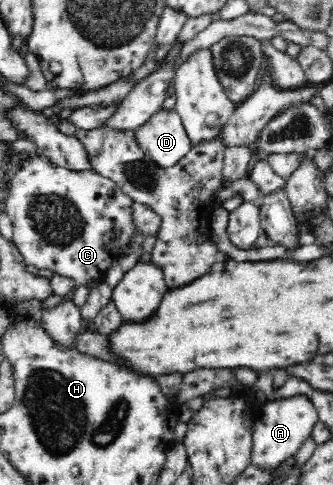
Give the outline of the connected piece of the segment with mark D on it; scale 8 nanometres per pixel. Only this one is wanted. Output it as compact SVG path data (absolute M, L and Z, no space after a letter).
M161 110L145 121L135 136L144 155L165 170L175 166L193 146L182 119L175 111Z

